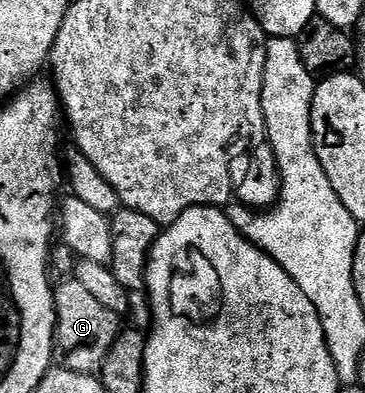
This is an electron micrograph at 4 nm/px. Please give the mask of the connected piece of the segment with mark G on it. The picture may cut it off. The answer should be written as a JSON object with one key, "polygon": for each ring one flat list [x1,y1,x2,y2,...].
{"polygon":[[65,280,56,287,53,295,57,327,53,333,53,362,62,370,96,375,105,362,107,352,115,344,119,333,118,315,112,314,83,284]]}

